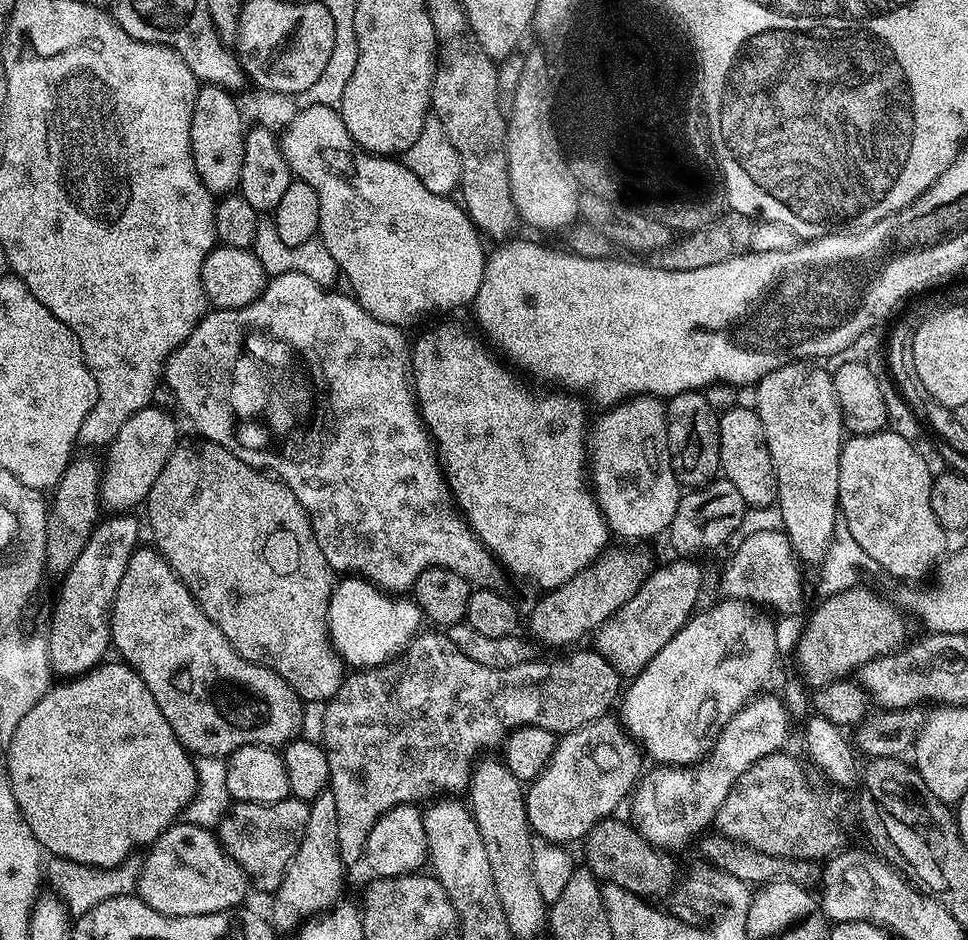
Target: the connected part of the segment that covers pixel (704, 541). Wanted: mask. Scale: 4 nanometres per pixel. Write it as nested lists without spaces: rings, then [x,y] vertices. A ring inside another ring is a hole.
[[[723,478],[711,480],[700,488],[687,489],[678,502],[674,522],[670,529],[672,544],[684,558],[700,558],[703,552],[720,548],[744,524],[746,505],[742,494],[738,494],[734,482]]]

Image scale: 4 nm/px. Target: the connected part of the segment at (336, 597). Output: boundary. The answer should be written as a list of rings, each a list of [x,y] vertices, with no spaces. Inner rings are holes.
[[[348,574],[335,585],[328,607],[328,634],[345,665],[352,670],[378,668],[408,651],[426,616],[415,599],[379,588],[371,580]],[[408,599],[408,600],[407,600]],[[397,655],[397,656],[396,656]]]

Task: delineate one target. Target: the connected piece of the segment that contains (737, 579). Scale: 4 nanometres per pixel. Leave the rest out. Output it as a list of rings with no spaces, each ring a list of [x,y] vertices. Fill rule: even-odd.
[[[760,528],[750,533],[729,558],[720,588],[725,597],[747,600],[749,604],[763,606],[773,613],[785,612],[792,616],[804,604],[804,576],[800,568],[802,562],[796,557],[787,534],[782,530],[775,532],[772,528]]]

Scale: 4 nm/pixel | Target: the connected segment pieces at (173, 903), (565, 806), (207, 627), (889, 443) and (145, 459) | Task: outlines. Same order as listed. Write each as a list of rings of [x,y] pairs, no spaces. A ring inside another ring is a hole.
[[[177,822],[161,834],[156,843],[147,851],[140,872],[138,868],[138,895],[154,910],[167,916],[201,916],[215,912],[228,912],[241,907],[240,903],[248,896],[250,877],[242,870],[237,860],[229,856],[220,844],[219,835],[213,829],[197,824]]]
[[[602,716],[594,722],[587,724],[582,728],[578,728],[573,732],[563,733],[556,744],[555,751],[552,752],[551,760],[544,767],[542,774],[536,777],[535,780],[531,781],[526,788],[526,803],[528,806],[528,822],[529,825],[537,837],[541,836],[541,841],[547,842],[549,844],[555,844],[557,846],[572,846],[572,843],[577,840],[577,842],[583,841],[588,835],[588,831],[593,828],[595,824],[600,820],[607,820],[613,815],[612,812],[620,803],[627,801],[629,799],[630,793],[635,789],[639,778],[642,774],[644,765],[644,756],[641,749],[637,746],[636,742],[627,734],[623,725],[612,716]]]
[[[141,546],[137,548],[135,554],[130,558],[126,574],[122,574],[118,594],[112,603],[112,648],[114,652],[120,655],[117,657],[128,667],[135,668],[137,674],[142,678],[142,682],[146,682],[146,686],[150,690],[150,694],[154,694],[154,702],[158,702],[170,730],[174,730],[174,734],[184,743],[184,747],[188,749],[189,753],[195,754],[197,757],[218,756],[227,758],[232,755],[234,750],[238,750],[247,744],[283,746],[297,739],[300,724],[303,722],[304,705],[296,691],[281,676],[274,674],[268,668],[263,668],[260,664],[242,658],[242,654],[238,654],[234,650],[234,646],[230,646],[230,642],[222,634],[222,630],[218,630],[218,626],[214,622],[210,622],[208,615],[197,606],[190,590],[180,581],[176,571],[165,562],[155,547]]]
[[[881,430],[870,434],[852,434],[840,447],[838,498],[843,527],[848,529],[868,560],[872,559],[882,571],[900,580],[922,579],[932,567],[933,571],[941,563],[945,555],[944,547],[949,537],[938,518],[934,518],[934,510],[930,510],[933,479],[930,470],[926,470],[926,462],[922,462],[919,447],[897,432]]]
[[[149,406],[138,410],[126,426],[112,441],[107,462],[103,465],[100,477],[100,499],[105,509],[116,514],[124,514],[129,510],[145,503],[158,478],[162,474],[162,466],[170,458],[170,454],[176,449],[178,437],[176,437],[176,420],[164,408]]]

